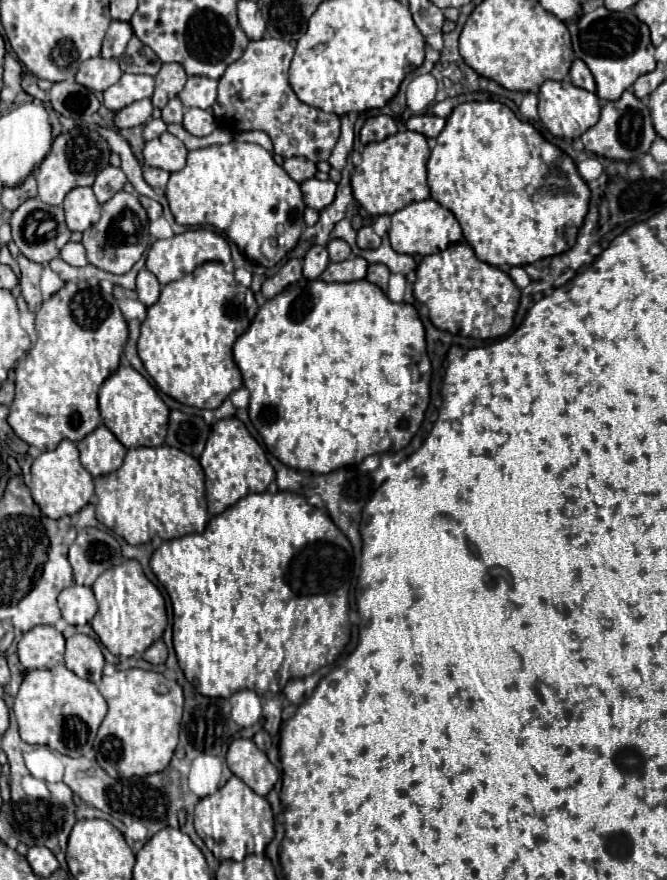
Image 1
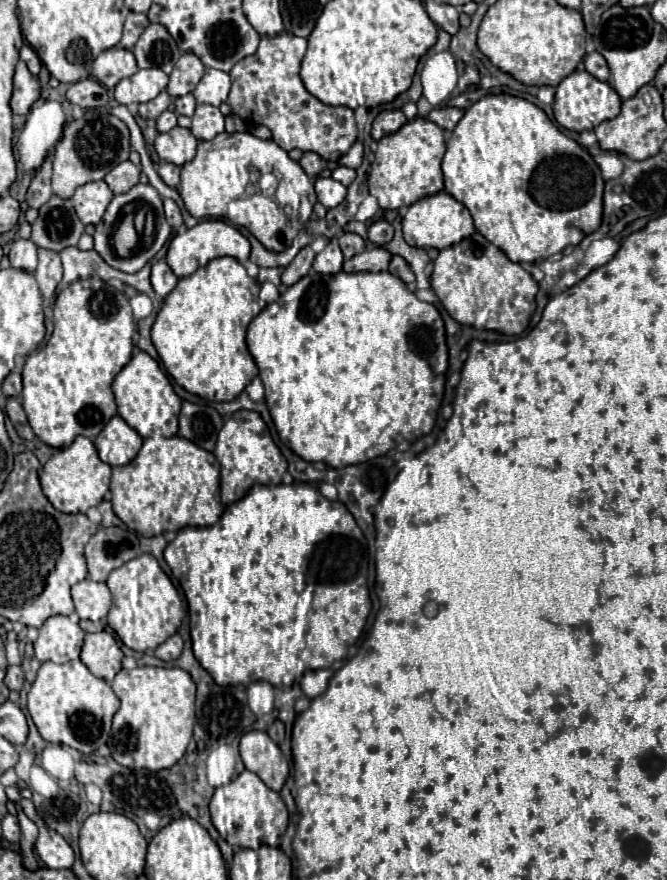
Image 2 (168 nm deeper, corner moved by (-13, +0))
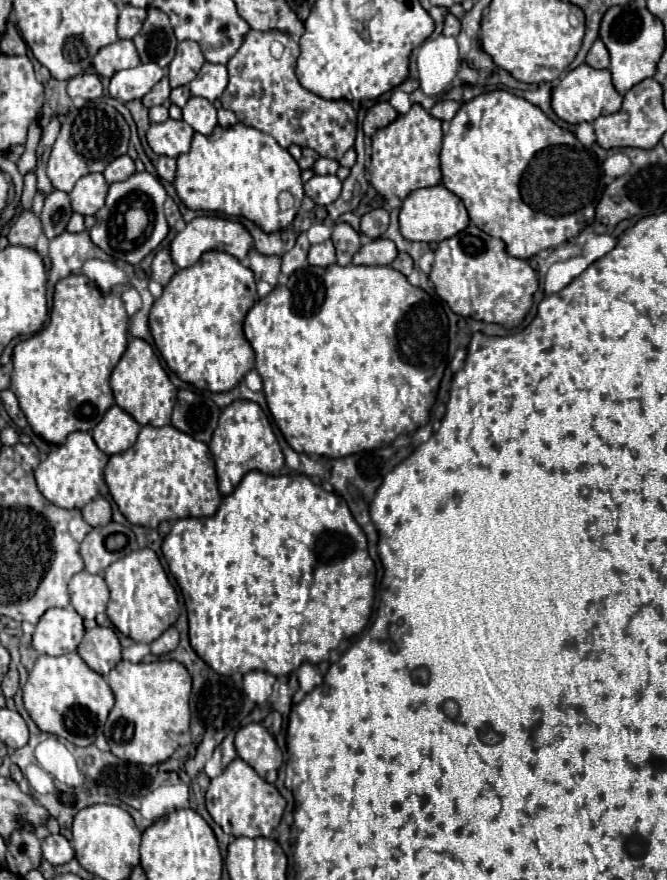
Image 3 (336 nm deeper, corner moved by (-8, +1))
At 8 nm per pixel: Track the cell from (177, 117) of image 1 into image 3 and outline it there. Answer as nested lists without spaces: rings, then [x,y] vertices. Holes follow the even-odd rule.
[[[179,86],[179,88],[173,88],[171,90],[171,102],[177,104],[179,108],[185,106],[185,102],[189,100],[189,96],[191,96],[191,92],[189,92],[187,86]]]

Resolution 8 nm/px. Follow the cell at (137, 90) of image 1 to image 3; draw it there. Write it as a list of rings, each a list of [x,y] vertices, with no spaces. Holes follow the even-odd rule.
[[[155,62],[139,64],[129,70],[119,70],[111,78],[109,94],[121,102],[143,98],[163,78],[163,74],[165,74],[165,70],[161,66],[157,66]]]

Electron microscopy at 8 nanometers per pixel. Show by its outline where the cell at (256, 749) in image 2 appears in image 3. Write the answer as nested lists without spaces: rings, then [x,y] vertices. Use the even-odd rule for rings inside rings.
[[[251,722],[239,728],[239,732],[235,734],[235,748],[237,754],[249,766],[253,766],[257,774],[261,774],[261,778],[265,778],[267,782],[277,780],[277,770],[283,764],[283,754],[273,736],[263,728],[263,724]]]

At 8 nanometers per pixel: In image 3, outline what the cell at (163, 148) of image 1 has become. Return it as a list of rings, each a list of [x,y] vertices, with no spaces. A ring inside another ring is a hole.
[[[169,118],[161,124],[151,124],[147,130],[147,142],[155,154],[177,158],[179,154],[189,152],[193,134],[195,130],[187,122]]]

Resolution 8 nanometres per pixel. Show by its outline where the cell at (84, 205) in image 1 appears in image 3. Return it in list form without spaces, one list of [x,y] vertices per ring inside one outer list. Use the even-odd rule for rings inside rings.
[[[85,174],[69,192],[71,208],[83,216],[93,216],[105,204],[107,190],[109,184],[105,182],[103,174]]]

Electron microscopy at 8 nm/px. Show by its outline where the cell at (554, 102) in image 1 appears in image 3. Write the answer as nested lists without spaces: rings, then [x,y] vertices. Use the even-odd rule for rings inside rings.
[[[581,64],[575,70],[567,72],[559,84],[553,88],[553,110],[555,114],[569,122],[569,124],[579,124],[579,122],[593,122],[599,116],[605,114],[613,114],[617,110],[621,110],[621,102],[623,96],[615,90],[613,82],[611,82],[611,72],[609,70],[597,70],[591,68],[589,64]]]

